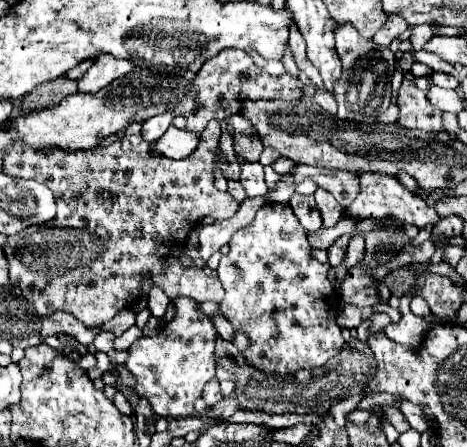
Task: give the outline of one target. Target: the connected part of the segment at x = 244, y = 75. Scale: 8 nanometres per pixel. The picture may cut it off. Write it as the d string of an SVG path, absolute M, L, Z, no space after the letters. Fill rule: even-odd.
M224 49L220 51L216 57L212 57L212 61L206 61L200 69L200 73L194 77L194 89L196 89L196 103L200 105L200 109L190 115L190 117L174 117L172 125L184 131L192 131L192 133L202 133L202 129L206 127L206 123L210 119L226 119L234 113L240 113L240 103L238 99L286 99L286 97L294 97L296 91L300 89L300 83L290 77L288 73L272 77L266 71L258 69L250 55L238 49Z

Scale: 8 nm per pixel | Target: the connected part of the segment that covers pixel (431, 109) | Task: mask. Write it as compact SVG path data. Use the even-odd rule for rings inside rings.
M406 81L398 91L396 105L400 107L400 125L432 133L442 131L442 111L416 85Z

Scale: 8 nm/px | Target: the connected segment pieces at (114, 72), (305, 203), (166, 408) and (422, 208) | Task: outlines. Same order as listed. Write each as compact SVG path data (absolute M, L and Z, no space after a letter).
M100 57L100 61L94 61L94 65L78 79L78 91L80 93L96 93L98 89L110 85L114 79L130 73L134 69L134 63L126 59L114 59L114 57Z
M294 193L288 205L292 207L294 215L298 217L298 221L300 221L300 225L304 229L320 229L322 227L322 217L320 217L320 211L316 207L314 195L298 195L298 193Z
M174 297L174 319L166 323L156 337L142 337L132 343L126 367L136 375L138 383L132 389L136 397L146 397L158 417L168 421L192 417L194 403L202 395L202 387L216 375L214 343L218 331L212 319L200 309L192 297Z
M364 173L360 175L360 195L354 199L354 203L348 207L348 213L356 215L356 217L382 217L384 213L396 213L396 217L400 217L404 223L408 225L416 225L418 229L426 227L426 225L436 225L440 221L440 217L436 215L436 211L424 203L422 197L416 197L414 193L410 193L408 189L404 189L398 179L392 179L388 175L382 173Z

